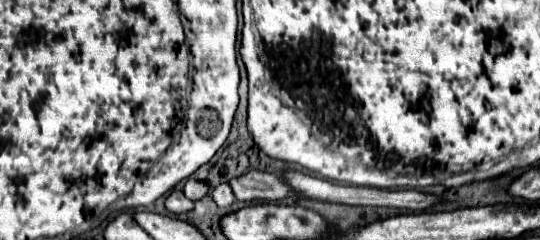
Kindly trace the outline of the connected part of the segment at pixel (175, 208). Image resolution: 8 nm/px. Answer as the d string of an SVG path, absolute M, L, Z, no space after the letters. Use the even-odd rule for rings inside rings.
M176 188L176 190L172 190L172 192L168 194L164 206L166 206L166 210L172 212L172 214L182 214L182 212L192 210L192 208L194 208L194 202L188 200L188 198L182 194L180 188Z

